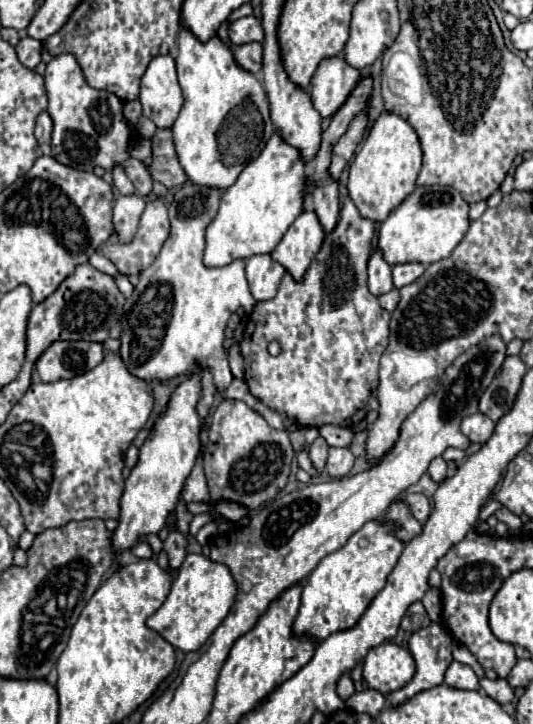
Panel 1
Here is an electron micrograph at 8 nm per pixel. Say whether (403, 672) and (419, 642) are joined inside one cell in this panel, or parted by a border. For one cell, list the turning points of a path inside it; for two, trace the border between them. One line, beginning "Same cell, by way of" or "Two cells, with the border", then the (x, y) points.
Two cells, with the border (386, 697), (391, 692), (406, 686), (415, 675), (415, 659), (406, 646)

